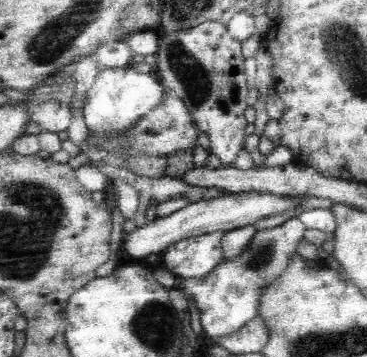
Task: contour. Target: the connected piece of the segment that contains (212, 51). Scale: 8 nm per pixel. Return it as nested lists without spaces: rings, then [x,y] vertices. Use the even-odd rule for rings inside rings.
[[[221,20],[170,31],[160,39],[156,72],[164,86],[188,106],[197,129],[208,135],[211,151],[218,156],[222,167],[234,166],[248,125],[244,118],[244,110],[249,105],[241,43],[229,34]]]

